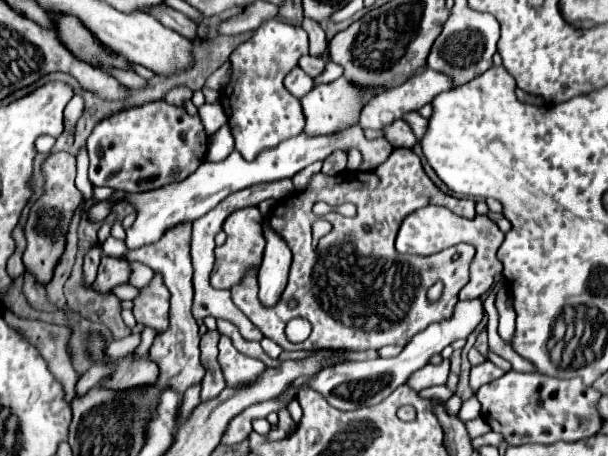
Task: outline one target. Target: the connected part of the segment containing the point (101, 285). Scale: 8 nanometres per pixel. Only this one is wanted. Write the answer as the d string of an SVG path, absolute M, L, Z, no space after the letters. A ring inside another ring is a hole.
M102 255L102 263L98 267L98 277L92 283L94 291L106 291L106 295L108 295L108 293L112 293L114 287L128 283L130 273L132 273L132 269L126 259Z

